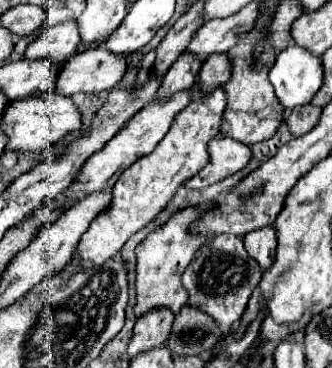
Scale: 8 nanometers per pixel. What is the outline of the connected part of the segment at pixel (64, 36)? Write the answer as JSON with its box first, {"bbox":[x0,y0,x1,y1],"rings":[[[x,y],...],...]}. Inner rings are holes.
{"bbox":[24,20,80,64],"rings":[[[68,20],[64,24],[56,24],[50,30],[44,30],[28,48],[24,58],[26,60],[40,60],[46,58],[54,64],[64,64],[70,56],[76,54],[76,48],[80,44],[78,28],[74,20]]]}

